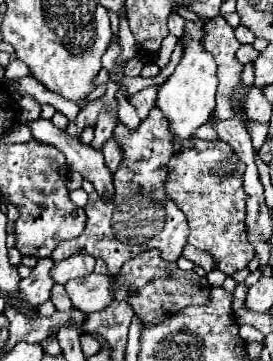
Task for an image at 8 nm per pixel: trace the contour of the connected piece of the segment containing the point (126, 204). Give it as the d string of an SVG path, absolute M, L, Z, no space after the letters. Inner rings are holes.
M155 108L137 130L129 130L123 122L117 122L113 138L123 152L123 160L113 174L115 210L111 226L95 226L95 214L87 214L87 226L83 234L79 238L59 244L51 258L59 262L69 258L71 254L91 254L93 258L105 260L109 274L119 274L121 266L129 258L135 258L139 252L151 248L159 248L167 262L175 262L181 256L183 246L187 244L189 226L185 214L177 210L175 202L165 194L163 188L163 182L167 178L167 162L173 156L173 138L169 134L169 124L163 118L161 110ZM83 242L89 244L83 246Z

